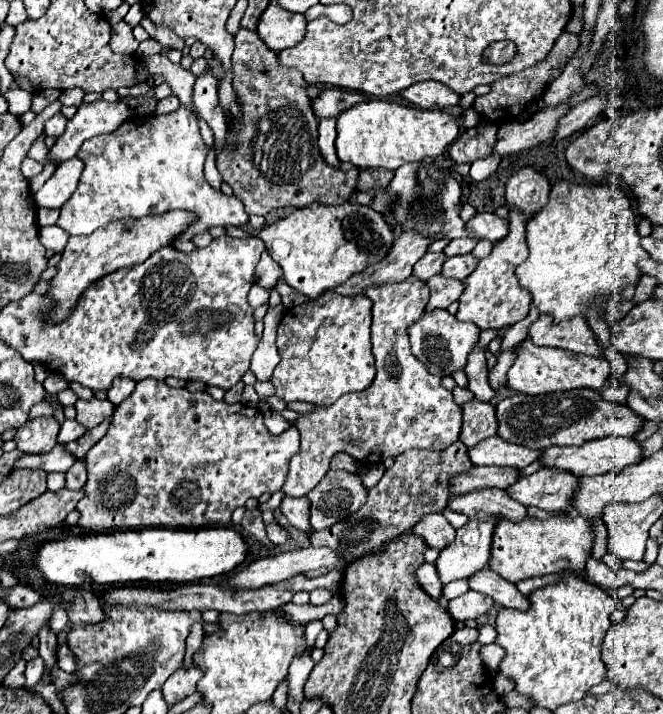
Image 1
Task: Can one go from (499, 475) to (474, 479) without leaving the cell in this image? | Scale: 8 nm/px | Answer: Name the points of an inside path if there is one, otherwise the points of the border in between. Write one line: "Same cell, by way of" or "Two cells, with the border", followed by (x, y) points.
Same cell, by way of (486, 480)

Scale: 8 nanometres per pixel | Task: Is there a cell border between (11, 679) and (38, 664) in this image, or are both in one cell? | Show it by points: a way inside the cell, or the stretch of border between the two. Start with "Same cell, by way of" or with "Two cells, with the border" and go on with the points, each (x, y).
Two cells, with the border (25, 686), (25, 669), (27, 660)

